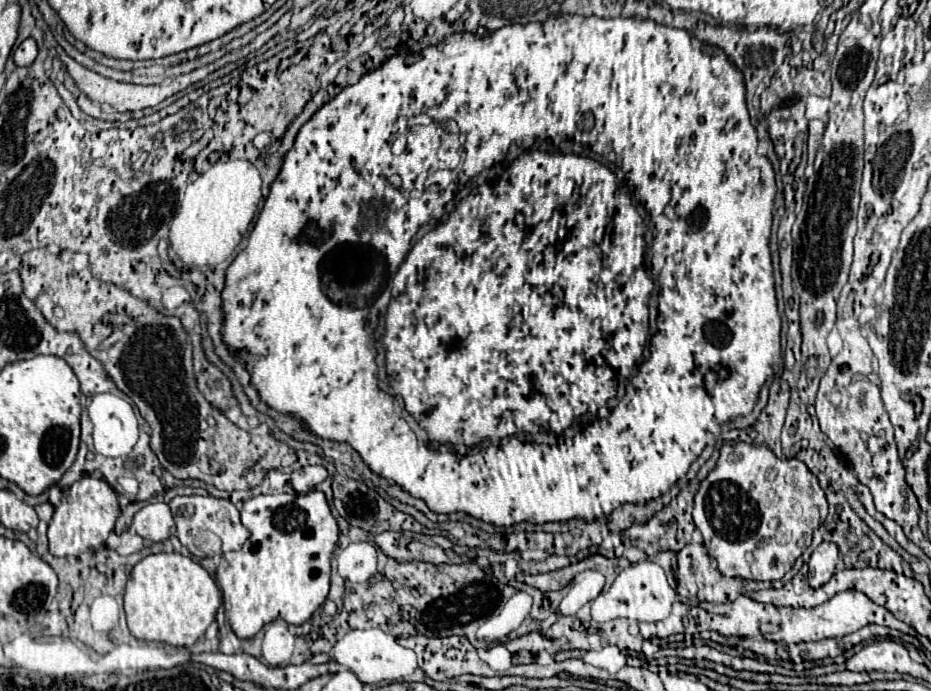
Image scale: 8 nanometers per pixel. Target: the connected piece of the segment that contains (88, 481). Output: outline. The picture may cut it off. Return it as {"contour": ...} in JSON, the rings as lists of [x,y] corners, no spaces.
{"contour":[[[81,477],[67,491],[63,491],[61,505],[55,509],[49,523],[49,551],[55,557],[79,557],[85,551],[99,549],[119,517],[117,493],[103,479]]]}

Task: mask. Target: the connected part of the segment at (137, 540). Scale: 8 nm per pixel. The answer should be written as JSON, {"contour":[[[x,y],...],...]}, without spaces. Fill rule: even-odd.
{"contour":[[[129,529],[121,535],[121,545],[115,549],[119,555],[131,555],[135,551],[141,551],[145,547],[143,539],[135,533],[135,529]]]}

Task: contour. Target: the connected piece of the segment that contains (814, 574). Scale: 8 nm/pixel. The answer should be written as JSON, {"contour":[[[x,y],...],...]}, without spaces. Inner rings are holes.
{"contour":[[[821,543],[811,553],[811,559],[809,559],[809,585],[813,589],[825,585],[833,577],[837,557],[839,557],[839,549],[835,547],[835,543]]]}

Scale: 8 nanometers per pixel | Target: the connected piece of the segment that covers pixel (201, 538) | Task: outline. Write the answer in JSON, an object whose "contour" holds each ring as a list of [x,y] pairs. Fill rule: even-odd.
{"contour":[[[211,495],[199,497],[175,497],[171,503],[171,513],[177,523],[177,537],[183,547],[187,547],[195,557],[215,557],[227,551],[237,551],[247,541],[249,531],[239,521],[239,511],[233,503],[225,499],[215,499]]]}

